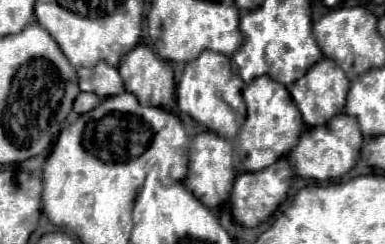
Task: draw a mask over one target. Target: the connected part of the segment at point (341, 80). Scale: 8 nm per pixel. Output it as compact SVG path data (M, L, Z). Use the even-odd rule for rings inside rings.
M324 57L318 61L318 65L314 65L314 69L308 69L306 77L298 79L290 87L290 93L308 125L324 125L326 121L330 121L330 117L336 117L338 113L344 111L348 89L350 89L350 81L346 73L334 61Z

